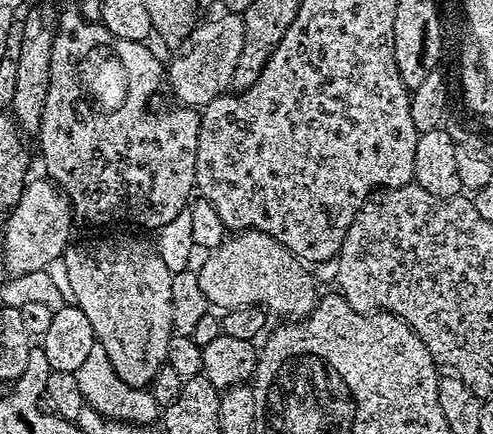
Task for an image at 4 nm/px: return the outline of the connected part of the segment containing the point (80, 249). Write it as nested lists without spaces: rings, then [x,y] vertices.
[[[139,235],[116,236],[113,240],[88,240],[85,244],[69,243],[64,252],[67,276],[70,277],[71,289],[74,290],[75,307],[90,318],[94,326],[96,342],[100,343],[110,358],[110,363],[117,372],[120,384],[134,388],[147,389],[151,380],[167,365],[166,346],[170,346],[172,330],[172,299],[170,286],[174,275],[166,270],[166,262],[158,254],[151,239],[139,240]]]

